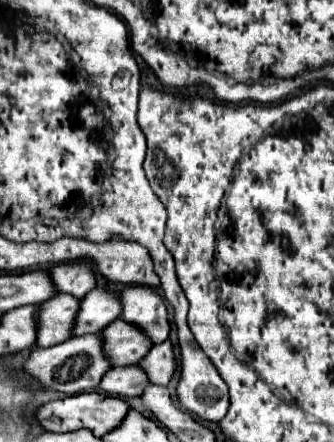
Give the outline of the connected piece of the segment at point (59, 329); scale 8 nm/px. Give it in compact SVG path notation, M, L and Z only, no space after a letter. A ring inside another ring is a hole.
M56 294L46 302L38 304L36 346L48 348L70 338L70 326L74 324L76 310L78 310L78 300L66 294Z

